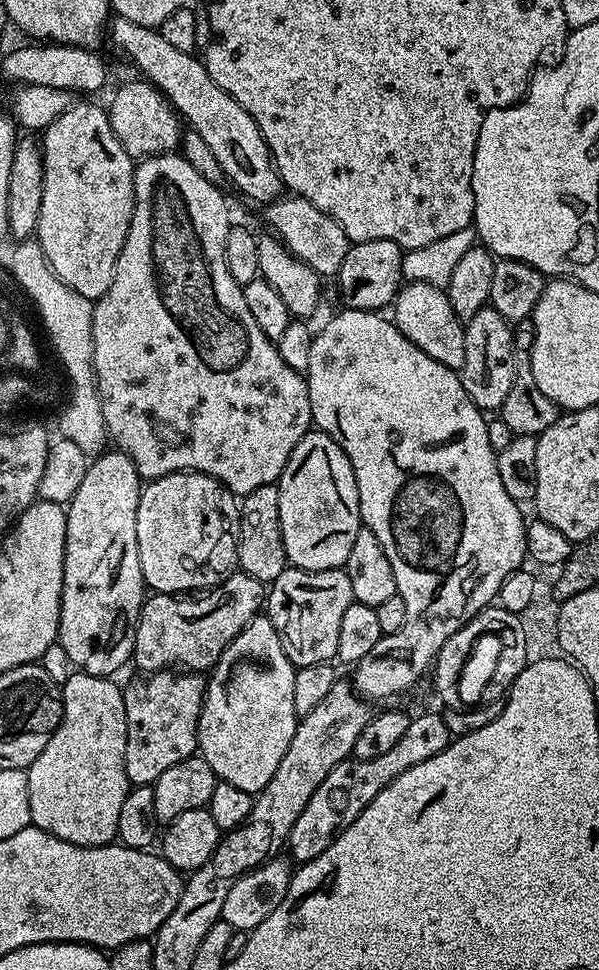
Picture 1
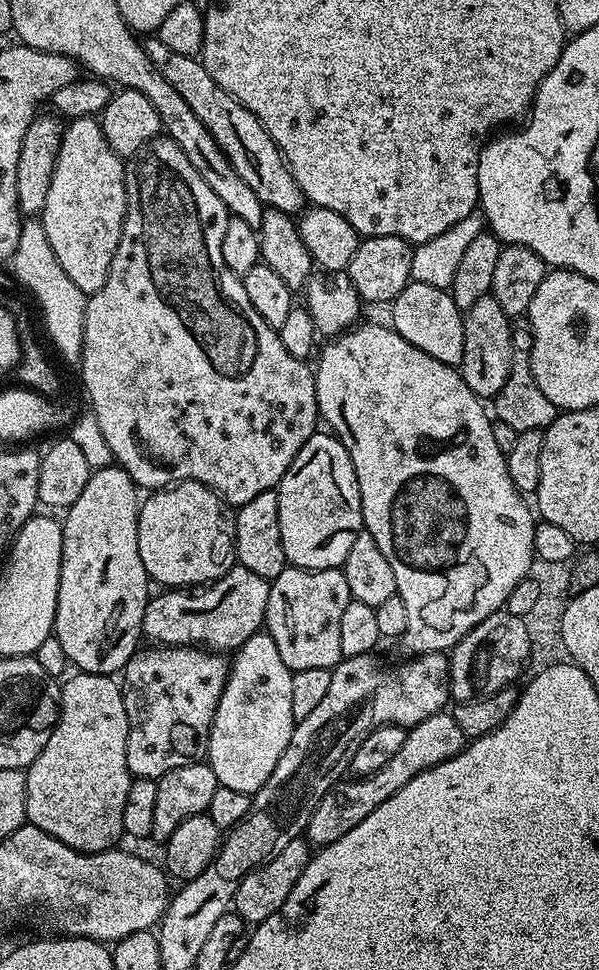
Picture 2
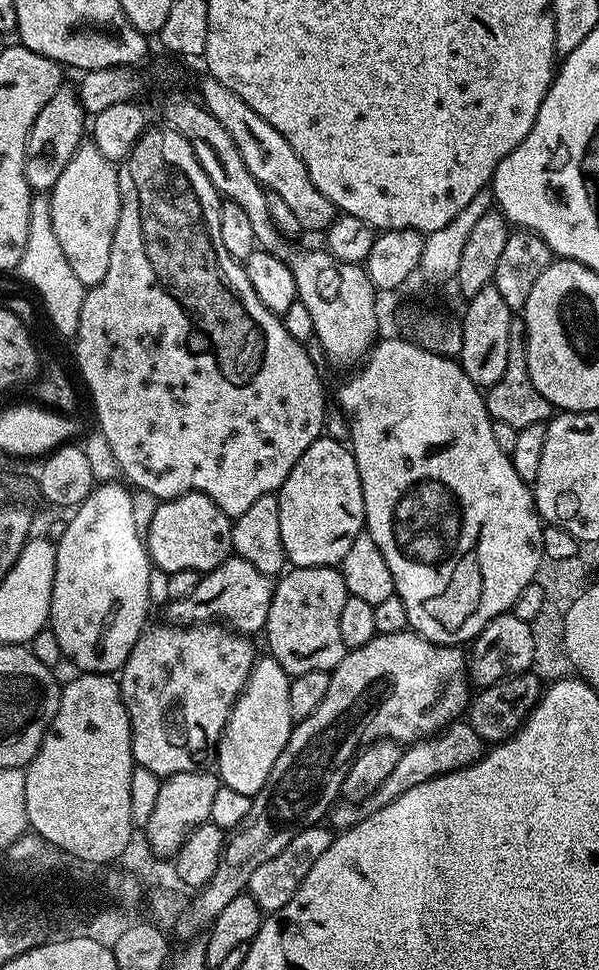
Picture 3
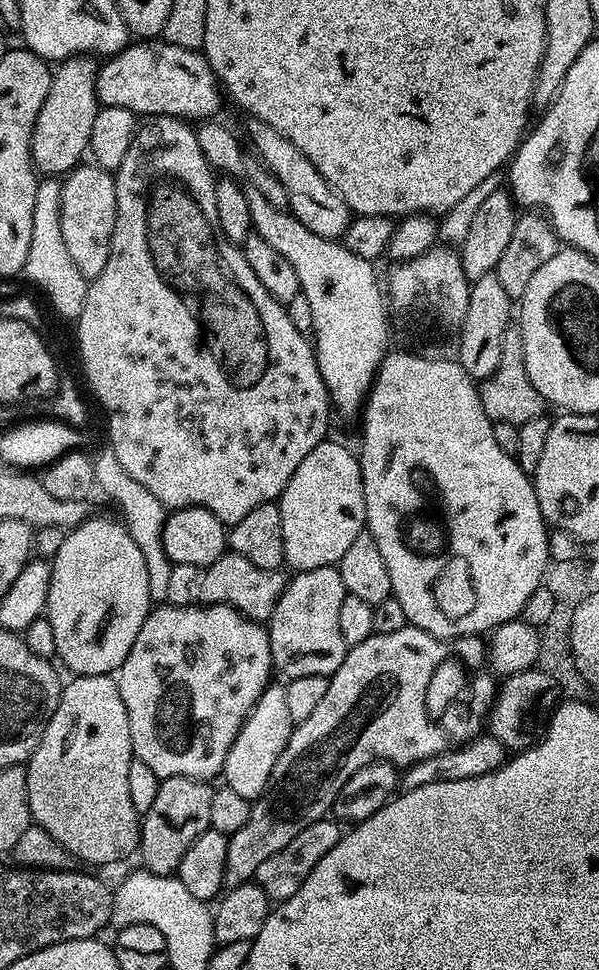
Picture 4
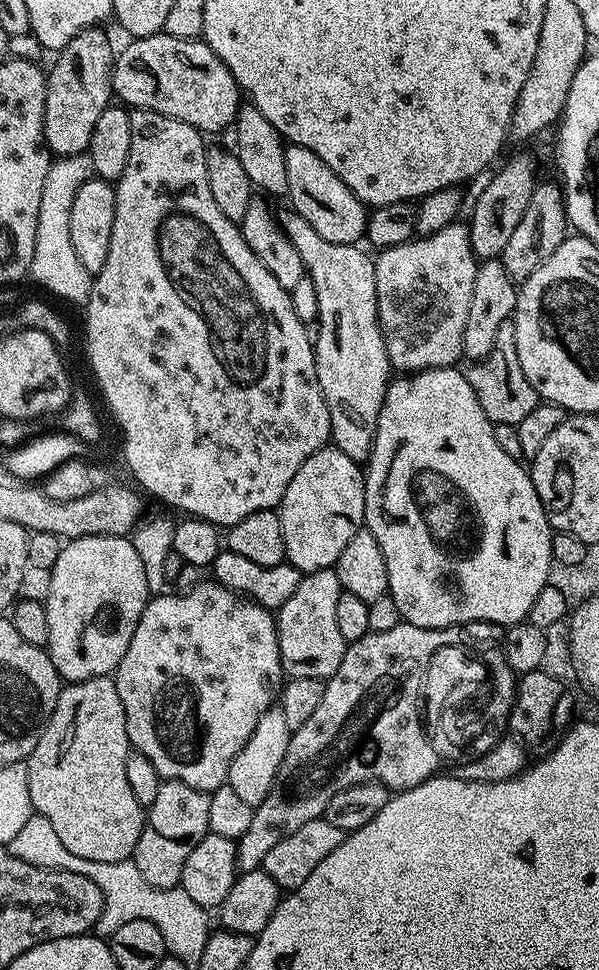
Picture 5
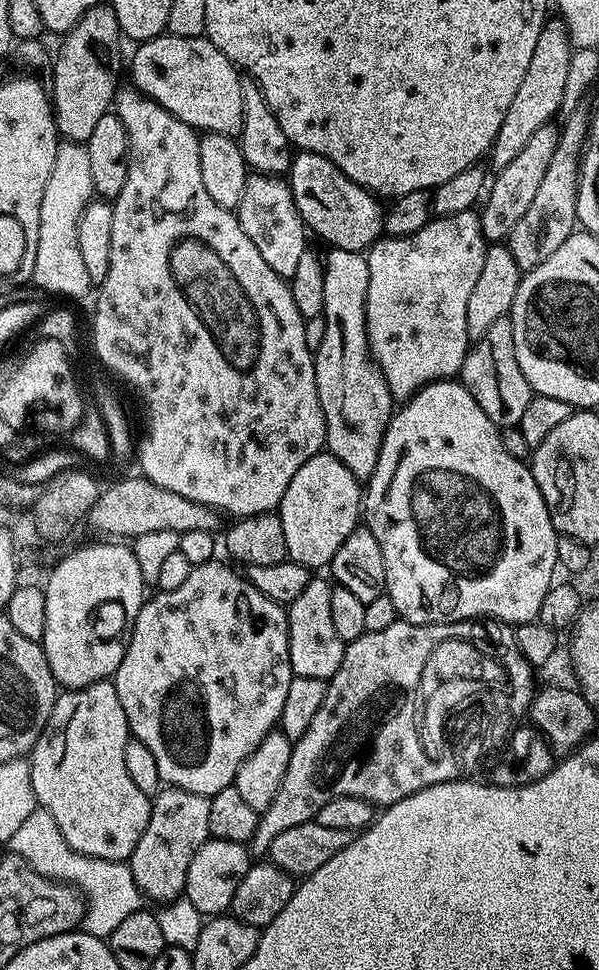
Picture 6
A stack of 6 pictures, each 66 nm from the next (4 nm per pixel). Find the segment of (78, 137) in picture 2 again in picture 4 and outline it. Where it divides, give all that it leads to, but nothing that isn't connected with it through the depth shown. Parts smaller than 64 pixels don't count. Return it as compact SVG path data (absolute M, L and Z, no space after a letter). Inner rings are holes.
M84 162L63 177L62 187L62 242L74 258L85 278L102 274L106 258L110 254L110 242L116 221L116 181L106 168L97 168L95 163Z

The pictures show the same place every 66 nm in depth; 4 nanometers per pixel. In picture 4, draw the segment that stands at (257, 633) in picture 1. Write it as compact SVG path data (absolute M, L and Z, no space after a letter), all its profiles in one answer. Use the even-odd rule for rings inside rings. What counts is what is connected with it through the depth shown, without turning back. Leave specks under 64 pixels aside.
M269 683L258 698L258 702L252 707L252 713L245 718L244 725L238 730L226 754L222 773L222 780L226 787L253 802L266 790L268 779L274 770L274 762L278 762L282 750L286 750L294 727L290 718L290 709L286 707L284 684L276 683Z

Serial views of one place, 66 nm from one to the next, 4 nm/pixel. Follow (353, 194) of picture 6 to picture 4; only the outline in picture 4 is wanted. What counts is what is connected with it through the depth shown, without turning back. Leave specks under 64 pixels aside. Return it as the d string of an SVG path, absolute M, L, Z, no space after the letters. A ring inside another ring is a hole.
M255 118L249 119L247 122L249 123L248 136L252 139L253 146L256 147L255 155L261 164L264 164L280 179L282 186L286 186L287 211L296 216L298 222L302 222L302 226L306 226L306 230L327 240L339 241L348 228L350 219L348 203L328 185L326 178L322 178L322 174L318 174L314 162L310 162L310 158L306 158L306 154L302 154L302 150L298 150L298 146L294 146L266 122Z

